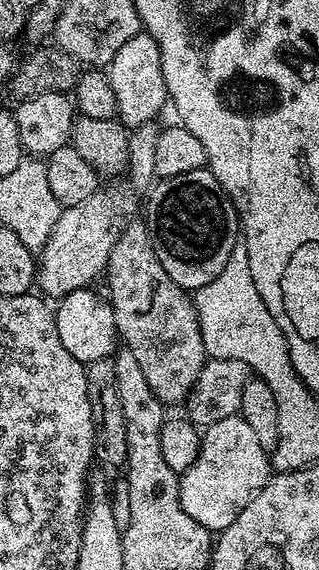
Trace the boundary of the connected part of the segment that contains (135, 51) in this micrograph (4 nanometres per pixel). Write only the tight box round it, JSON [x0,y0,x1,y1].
[106,32,168,128]

